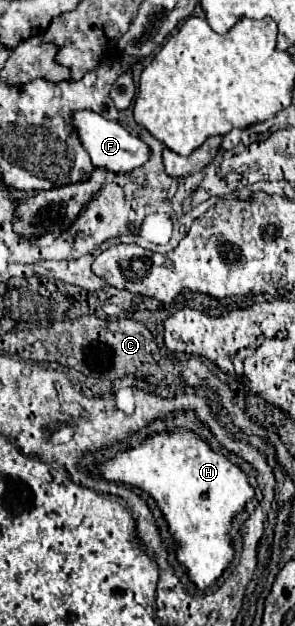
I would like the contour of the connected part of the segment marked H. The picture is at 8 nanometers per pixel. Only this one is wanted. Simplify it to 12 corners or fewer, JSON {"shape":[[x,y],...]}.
{"shape":[[186,430],[92,472],[158,502],[200,590],[234,558],[254,498],[240,468]]}

